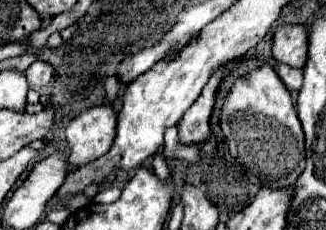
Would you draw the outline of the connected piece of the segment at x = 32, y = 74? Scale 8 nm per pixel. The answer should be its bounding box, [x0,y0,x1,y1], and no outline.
[25,60,53,88]

